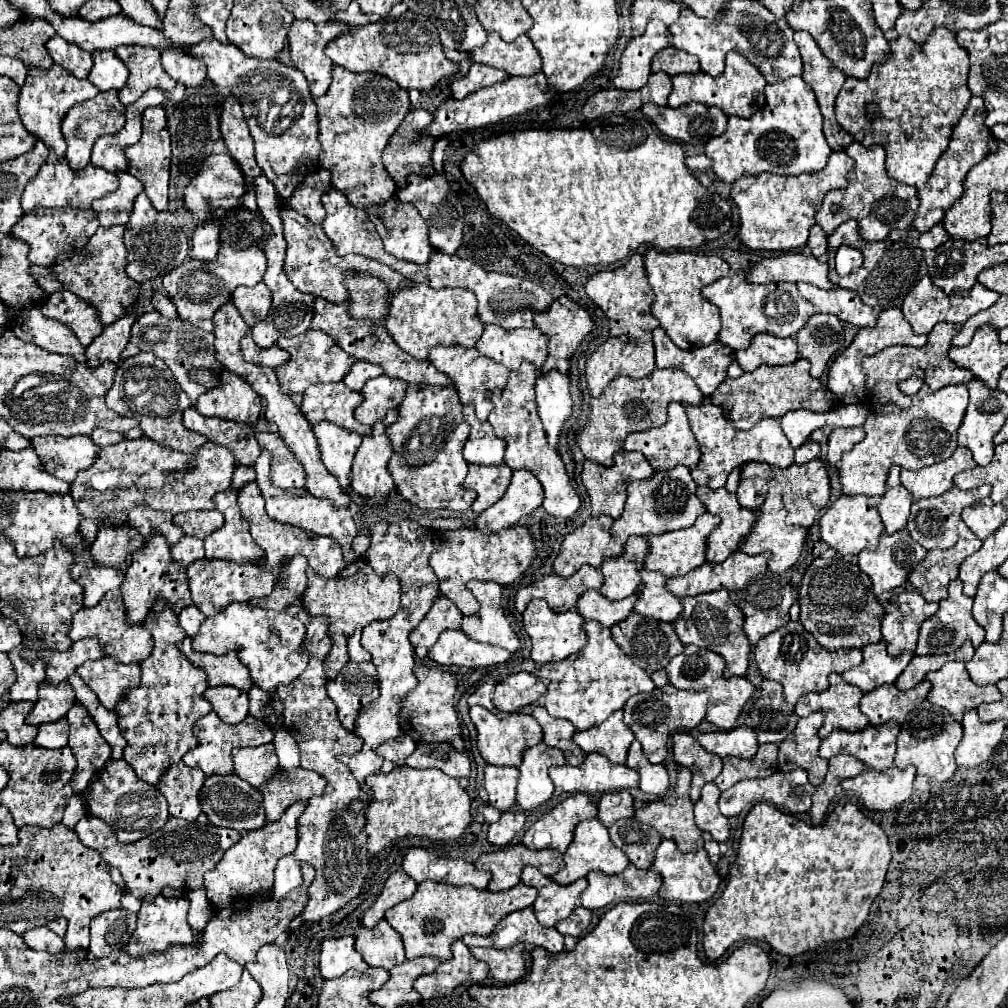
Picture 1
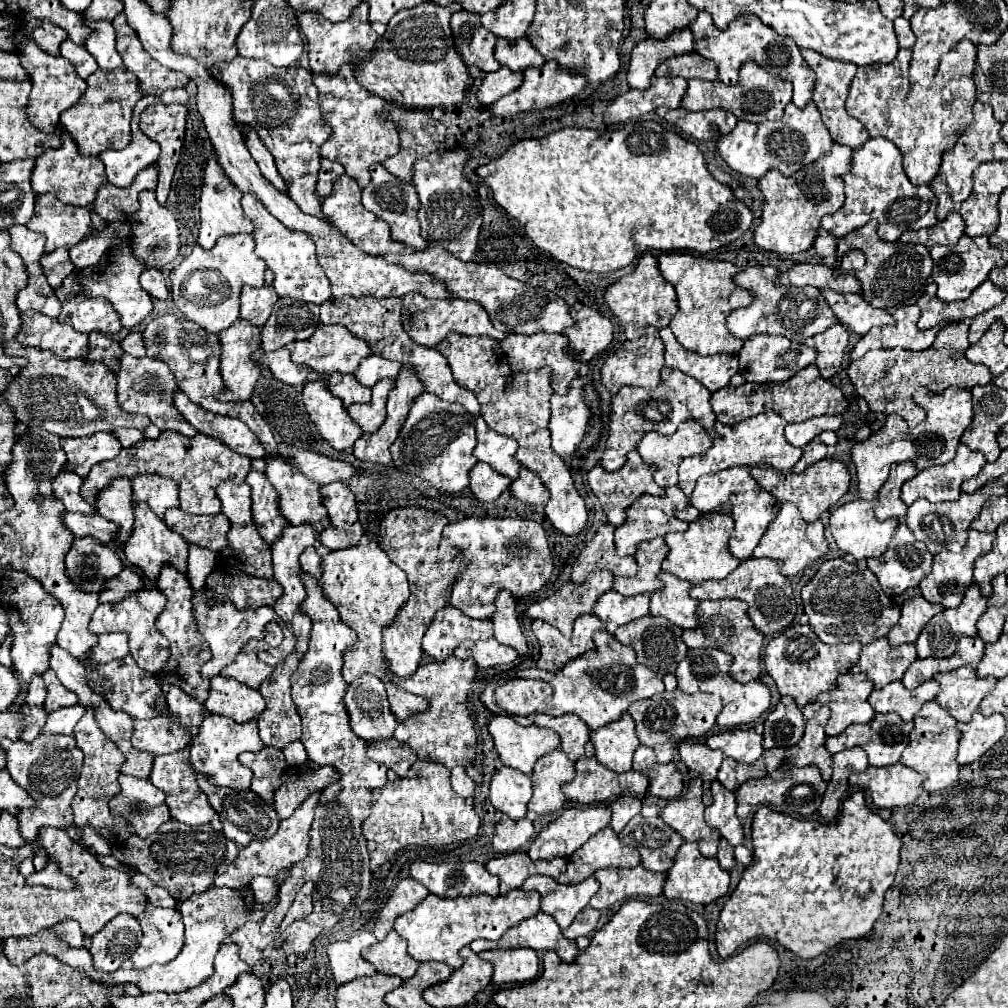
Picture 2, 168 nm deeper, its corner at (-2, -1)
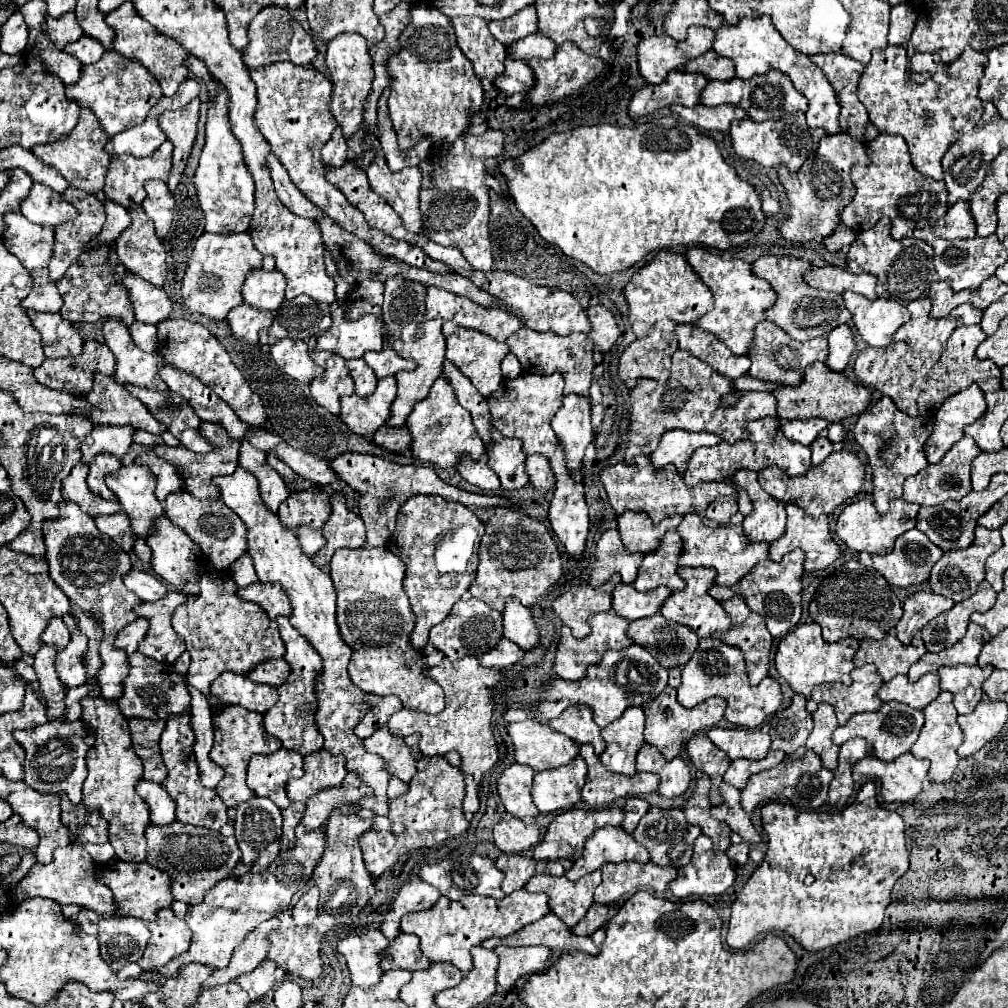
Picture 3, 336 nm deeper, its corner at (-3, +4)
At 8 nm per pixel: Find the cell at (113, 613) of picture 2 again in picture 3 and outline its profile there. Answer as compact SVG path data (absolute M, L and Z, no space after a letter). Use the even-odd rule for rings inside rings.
M168 592L166 598L160 598L156 602L142 602L136 606L136 614L142 618L148 618L150 628L144 638L144 642L138 646L138 650L154 658L158 662L174 664L174 660L186 650L184 640L180 634L172 628L172 614L174 610L184 604L188 598L180 592Z

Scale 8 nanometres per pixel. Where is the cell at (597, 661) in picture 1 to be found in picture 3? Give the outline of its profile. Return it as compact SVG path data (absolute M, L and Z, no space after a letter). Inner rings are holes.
M632 644L624 650L608 650L598 666L590 666L588 674L582 680L568 682L562 678L552 680L548 696L534 704L532 714L538 722L550 722L558 718L572 704L588 704L594 710L594 720L598 726L608 726L618 720L626 708L642 706L644 702L656 698L668 686L668 670L662 668L650 654L638 644Z

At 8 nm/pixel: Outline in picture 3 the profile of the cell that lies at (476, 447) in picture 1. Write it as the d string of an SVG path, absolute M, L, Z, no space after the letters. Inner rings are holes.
M492 430L492 446L488 448L488 466L498 474L500 488L502 490L518 490L528 486L528 474L526 474L526 454L522 452L522 442L518 438L504 438L498 430Z

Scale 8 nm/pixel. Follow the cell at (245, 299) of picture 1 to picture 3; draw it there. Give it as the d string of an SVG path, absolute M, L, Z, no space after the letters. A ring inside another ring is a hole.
M254 268L246 276L242 296L246 304L266 312L276 310L280 306L280 302L284 300L284 288L286 288L284 274L280 274L276 268L270 272L264 268Z

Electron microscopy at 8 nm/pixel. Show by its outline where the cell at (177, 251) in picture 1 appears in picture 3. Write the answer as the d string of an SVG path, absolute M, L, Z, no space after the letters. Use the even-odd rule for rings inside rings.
M152 180L146 182L146 200L142 202L144 212L148 218L156 224L156 232L160 238L164 238L170 230L172 224L172 210L174 210L174 194L168 190L166 182L162 180Z

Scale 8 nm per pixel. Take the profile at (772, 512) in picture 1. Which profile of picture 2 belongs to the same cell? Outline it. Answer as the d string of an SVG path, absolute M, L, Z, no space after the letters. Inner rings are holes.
M783 503L779 515L771 523L771 527L767 527L763 539L755 547L753 557L779 559L779 561L783 561L783 575L797 575L811 561L823 557L825 553L827 553L827 539L823 535L823 523L819 519L811 521L811 523L803 521L799 517L799 511L797 511L797 507L793 503Z

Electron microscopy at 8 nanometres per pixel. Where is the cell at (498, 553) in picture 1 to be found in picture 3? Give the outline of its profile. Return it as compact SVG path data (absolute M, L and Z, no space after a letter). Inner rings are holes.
M514 510L498 512L486 522L478 556L478 574L470 586L470 594L498 612L504 610L508 596L518 598L526 608L534 606L538 598L544 596L546 590L562 576L560 552L548 528L540 520Z

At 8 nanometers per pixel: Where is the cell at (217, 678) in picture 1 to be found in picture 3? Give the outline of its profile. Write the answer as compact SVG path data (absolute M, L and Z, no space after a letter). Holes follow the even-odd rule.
M282 658L278 660L268 660L268 662L262 662L258 664L250 674L248 678L252 682L262 682L262 684L272 684L272 686L280 686L286 682L288 674L290 674L290 666L288 662L284 662Z

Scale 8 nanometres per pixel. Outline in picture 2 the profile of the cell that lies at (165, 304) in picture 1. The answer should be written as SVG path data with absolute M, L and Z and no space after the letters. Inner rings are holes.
M153 267L143 269L143 273L141 273L141 285L143 285L143 289L151 297L165 299L165 291L163 289L167 289L167 285L165 285L165 279L163 279L163 275L161 275L159 269L153 269Z

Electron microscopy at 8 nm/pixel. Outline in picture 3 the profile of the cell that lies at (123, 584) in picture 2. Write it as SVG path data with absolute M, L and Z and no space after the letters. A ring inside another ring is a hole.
M130 570L130 574L124 576L124 584L144 602L154 602L168 594L168 588L154 574L142 570Z

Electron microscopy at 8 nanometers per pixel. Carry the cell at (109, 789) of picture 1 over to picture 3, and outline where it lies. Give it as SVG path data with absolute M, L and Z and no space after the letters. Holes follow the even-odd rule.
M142 780L136 786L136 792L144 798L144 802L150 806L152 812L152 824L168 824L176 820L176 802L172 802L170 794L164 790L164 786Z

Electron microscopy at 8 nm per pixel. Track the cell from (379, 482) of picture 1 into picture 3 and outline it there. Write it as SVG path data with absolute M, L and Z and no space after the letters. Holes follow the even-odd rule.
M388 278L388 282L384 282L382 316L384 316L388 342L402 358L410 358L418 364L418 368L412 372L396 374L398 396L392 404L392 418L388 420L388 426L404 426L406 424L406 418L412 412L414 404L428 396L428 390L432 388L434 380L440 376L440 366L444 364L446 342L442 336L442 322L440 320L428 322L424 318L424 294L426 294L424 284L408 282L406 278Z

